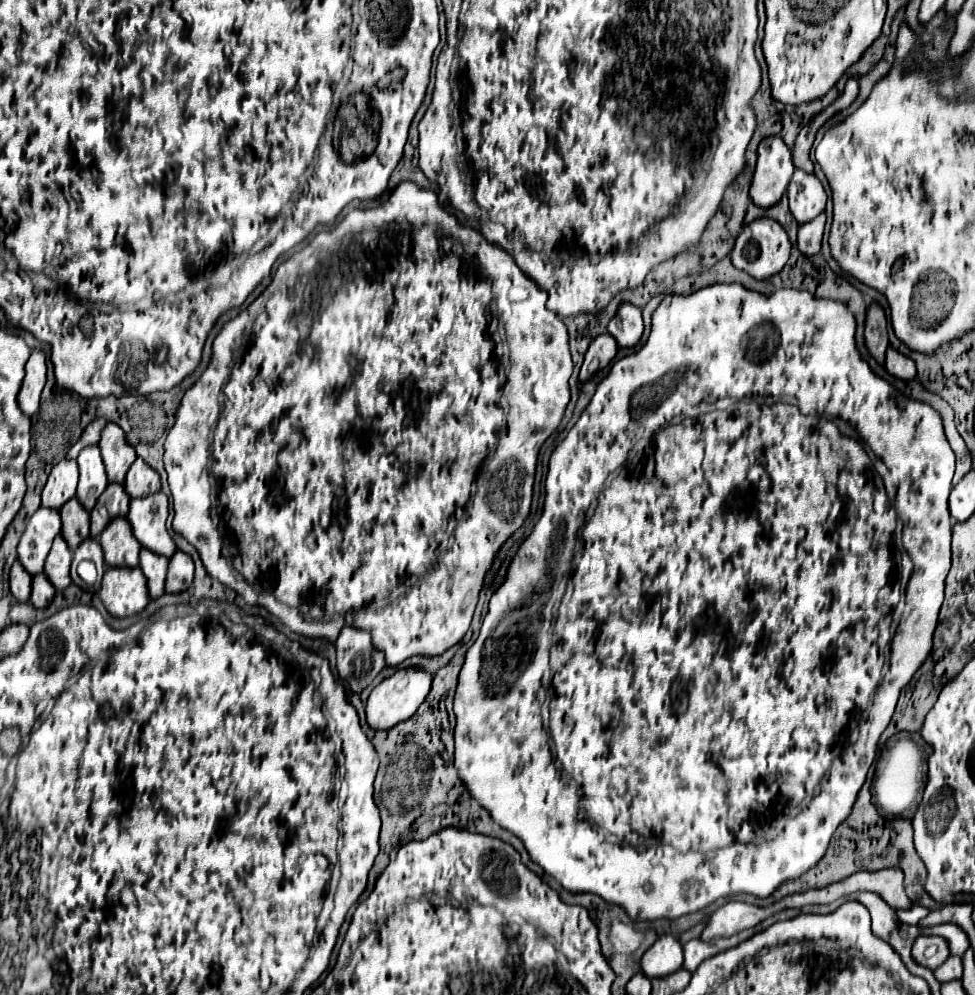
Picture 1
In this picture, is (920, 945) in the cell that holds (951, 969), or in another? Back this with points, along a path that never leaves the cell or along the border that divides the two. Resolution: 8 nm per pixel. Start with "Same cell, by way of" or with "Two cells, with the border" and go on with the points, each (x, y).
Two cells, with the border (934, 971), (935, 969), (937, 969), (937, 967), (940, 967), (943, 963), (945, 963), (945, 961), (947, 961), (947, 959), (950, 956)

